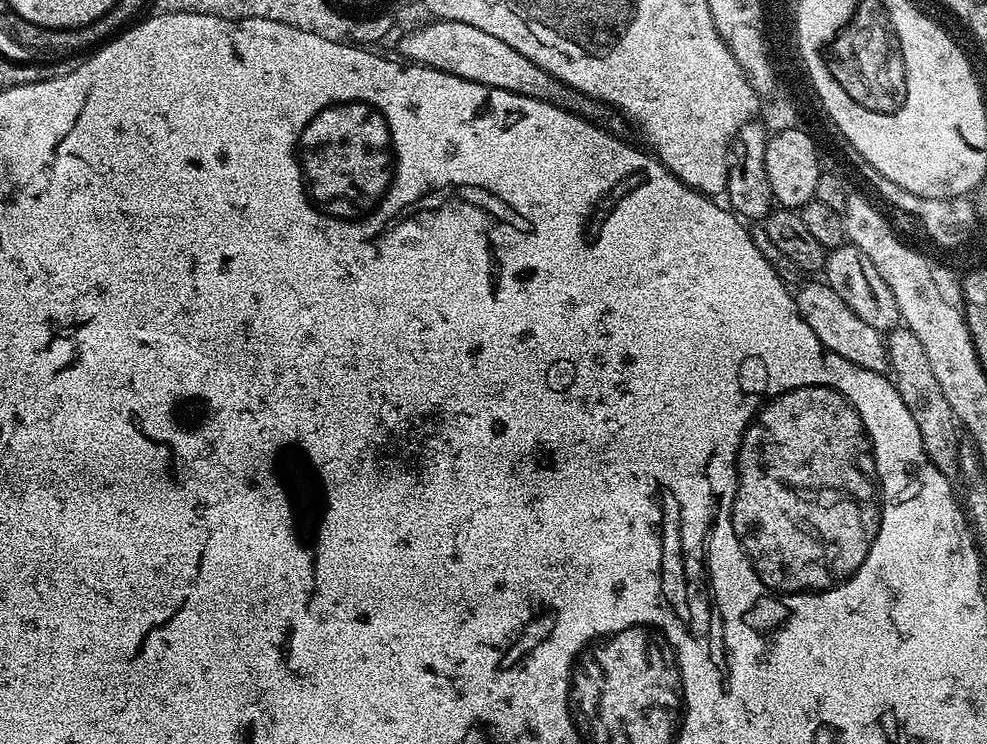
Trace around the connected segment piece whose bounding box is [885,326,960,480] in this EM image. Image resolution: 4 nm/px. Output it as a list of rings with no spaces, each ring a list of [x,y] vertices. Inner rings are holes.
[[[897,326],[887,333],[885,347],[888,350],[893,384],[902,402],[914,417],[927,456],[938,470],[946,474],[948,479],[955,479],[959,475],[957,458],[960,428],[945,394],[942,393],[942,386],[939,385],[938,378],[935,377],[934,370],[927,361],[926,350],[923,349],[922,342],[918,341],[910,329]]]

